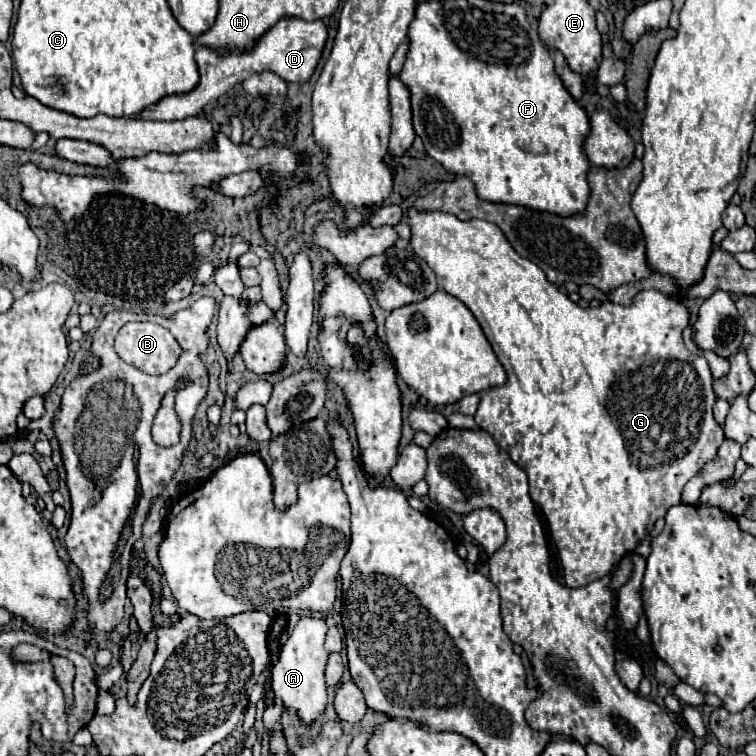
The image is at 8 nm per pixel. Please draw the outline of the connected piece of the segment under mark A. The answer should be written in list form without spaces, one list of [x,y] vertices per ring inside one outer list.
[[[301,618],[295,626],[293,634],[287,638],[287,642],[281,648],[277,664],[271,668],[271,680],[273,680],[273,692],[275,698],[281,700],[281,704],[287,710],[293,710],[299,720],[305,726],[313,726],[327,708],[327,686],[325,686],[325,664],[327,664],[327,652],[323,648],[327,636],[327,624],[321,618]]]

